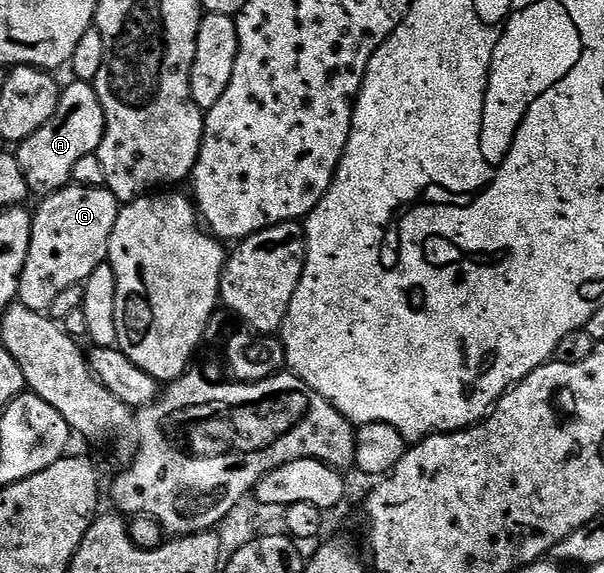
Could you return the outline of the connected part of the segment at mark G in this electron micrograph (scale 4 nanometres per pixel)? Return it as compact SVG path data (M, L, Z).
M68 183L65 188L56 193L46 194L39 205L39 210L34 210L31 219L31 242L29 255L25 259L25 267L21 271L19 280L18 304L29 307L29 311L47 313L53 307L53 299L61 295L68 287L82 285L107 261L109 239L113 239L113 227L117 227L117 215L121 202L105 187L94 189L91 185L75 185Z

